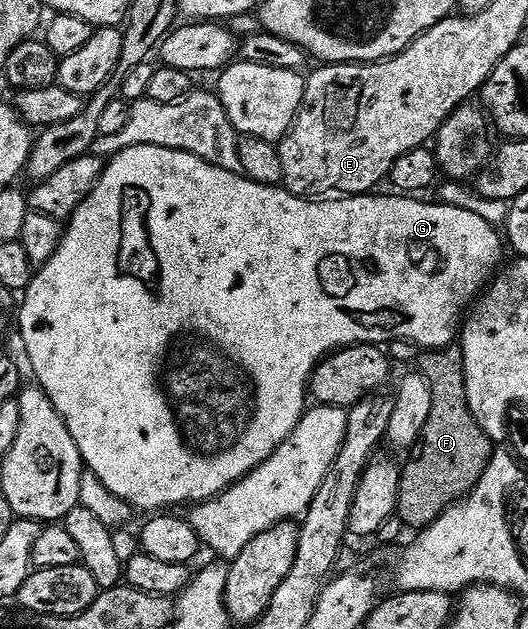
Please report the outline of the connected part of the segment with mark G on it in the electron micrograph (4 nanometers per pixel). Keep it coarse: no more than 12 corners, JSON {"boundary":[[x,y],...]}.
{"boundary":[[132,146],[18,328],[131,509],[213,500],[340,348],[449,348],[473,207]]}

